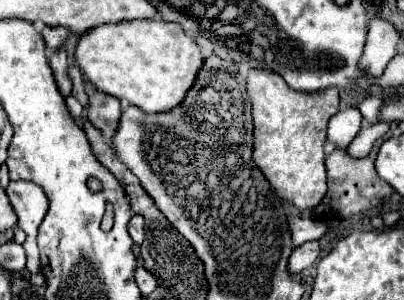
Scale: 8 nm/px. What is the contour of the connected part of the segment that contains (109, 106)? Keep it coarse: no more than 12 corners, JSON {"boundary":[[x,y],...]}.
{"boundary":[[88,80],[88,120],[112,138],[122,114],[118,98]]}

